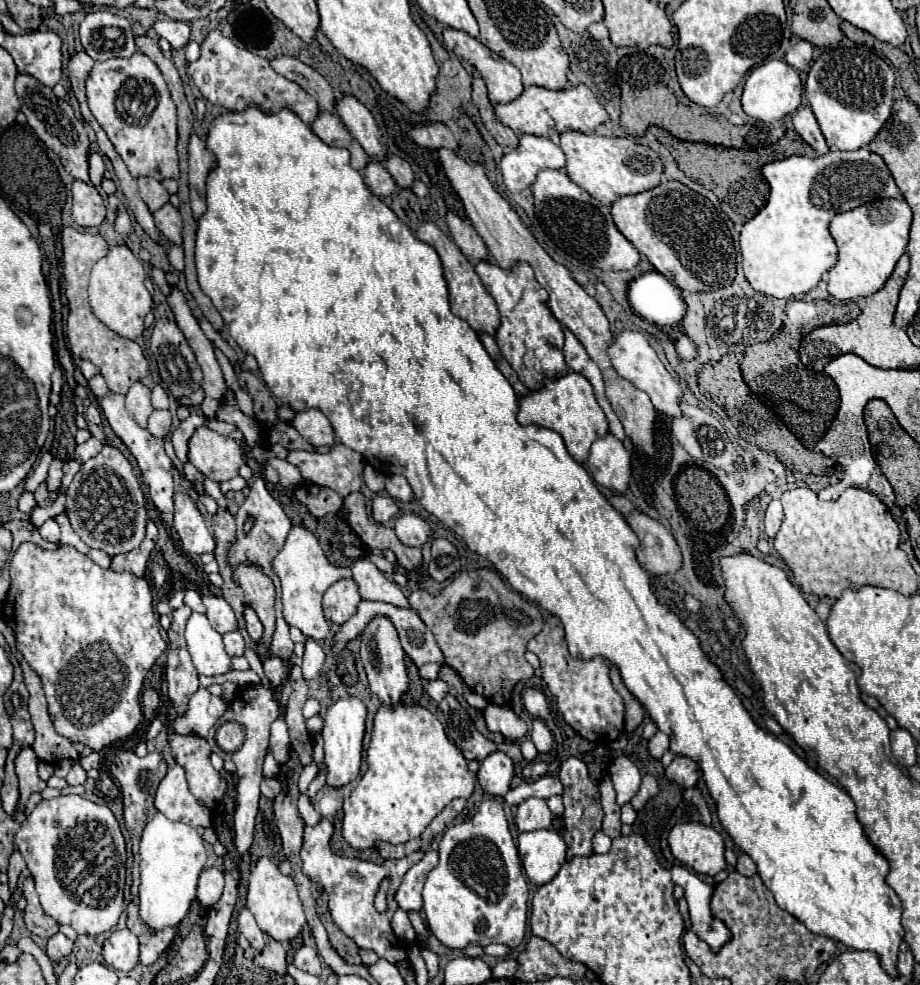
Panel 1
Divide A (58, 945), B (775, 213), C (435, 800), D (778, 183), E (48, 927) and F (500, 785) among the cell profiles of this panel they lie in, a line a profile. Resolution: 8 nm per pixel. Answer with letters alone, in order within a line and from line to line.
A
B D
C
E
F

